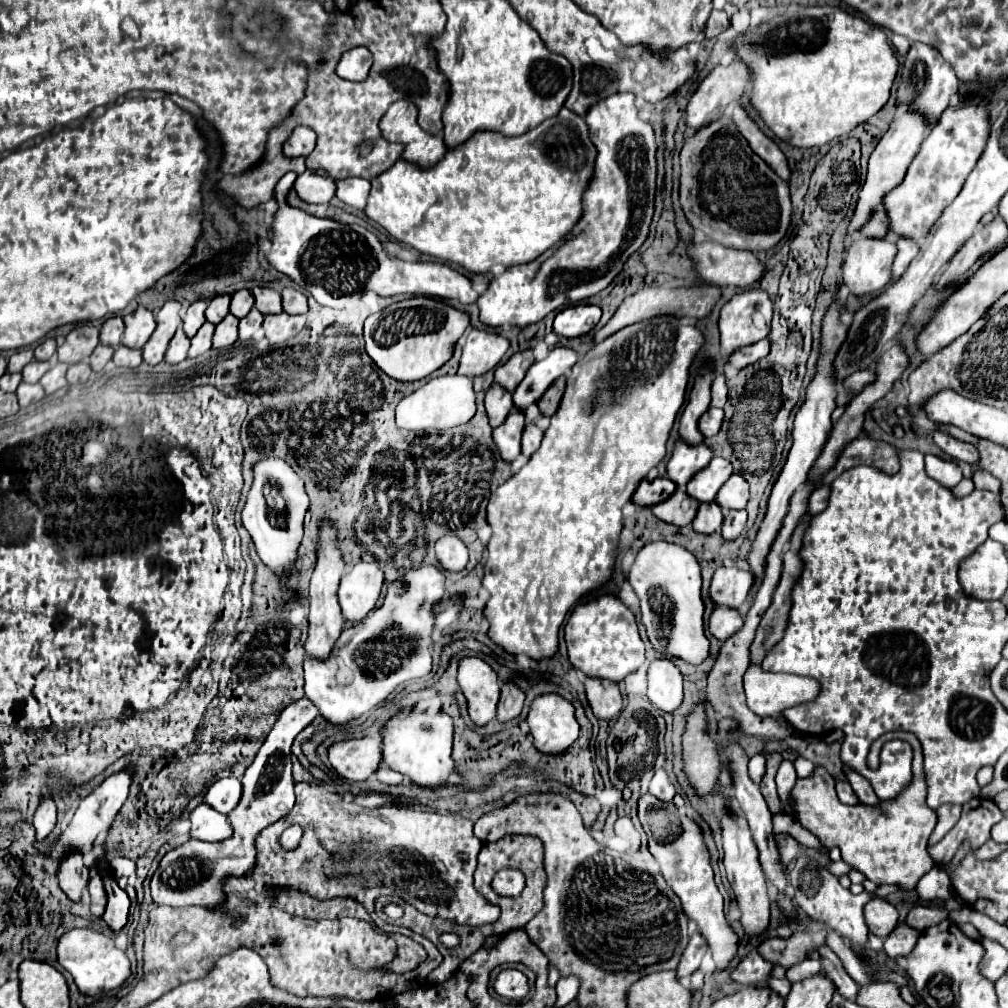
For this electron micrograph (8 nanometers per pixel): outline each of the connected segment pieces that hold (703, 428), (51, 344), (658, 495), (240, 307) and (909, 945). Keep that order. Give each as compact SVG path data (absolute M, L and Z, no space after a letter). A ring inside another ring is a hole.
M709 409L707 413L703 413L703 417L699 419L699 431L705 437L713 437L719 433L723 423L723 409Z
M45 339L41 345L35 347L35 359L37 359L37 361L49 361L55 351L57 351L55 339Z
M657 477L653 481L641 481L637 491L633 493L631 501L639 507L651 507L657 505L659 501L667 499L675 491L675 483L663 477Z
M241 289L241 291L235 291L231 295L231 313L237 317L237 319L243 319L253 307L253 293L249 289Z
M897 925L895 931L885 939L885 953L891 957L891 959L897 959L897 957L905 957L909 955L913 949L915 949L915 943L919 939L919 931L917 929L911 929L909 925Z

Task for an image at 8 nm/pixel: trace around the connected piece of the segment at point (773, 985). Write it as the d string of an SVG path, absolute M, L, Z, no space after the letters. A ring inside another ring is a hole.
M770 978L768 981L768 987L773 991L779 993L784 999L788 996L791 990L791 982L785 979Z

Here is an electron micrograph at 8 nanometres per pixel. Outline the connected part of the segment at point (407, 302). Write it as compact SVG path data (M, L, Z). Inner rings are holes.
M411 297L391 303L365 319L365 349L375 365L389 377L399 381L419 381L451 359L453 347L467 325L467 313L457 311L439 299Z

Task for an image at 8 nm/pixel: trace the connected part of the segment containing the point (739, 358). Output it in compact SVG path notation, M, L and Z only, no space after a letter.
M763 339L763 341L755 343L755 345L749 345L749 347L745 347L745 349L739 349L739 351L729 359L727 365L735 367L735 369L745 369L747 365L753 365L755 361L763 359L763 357L767 355L767 351L769 351L769 341Z

